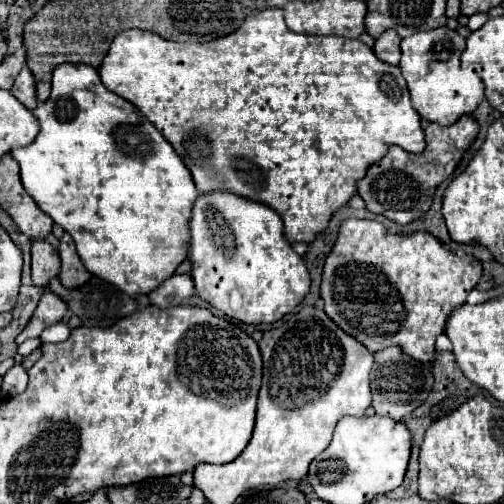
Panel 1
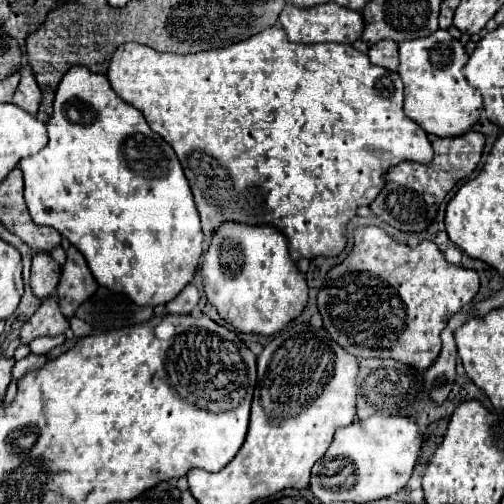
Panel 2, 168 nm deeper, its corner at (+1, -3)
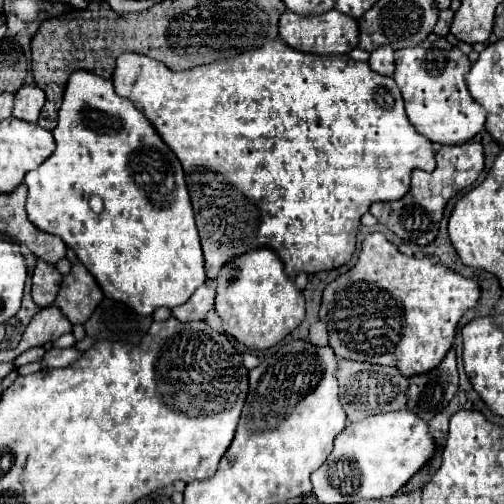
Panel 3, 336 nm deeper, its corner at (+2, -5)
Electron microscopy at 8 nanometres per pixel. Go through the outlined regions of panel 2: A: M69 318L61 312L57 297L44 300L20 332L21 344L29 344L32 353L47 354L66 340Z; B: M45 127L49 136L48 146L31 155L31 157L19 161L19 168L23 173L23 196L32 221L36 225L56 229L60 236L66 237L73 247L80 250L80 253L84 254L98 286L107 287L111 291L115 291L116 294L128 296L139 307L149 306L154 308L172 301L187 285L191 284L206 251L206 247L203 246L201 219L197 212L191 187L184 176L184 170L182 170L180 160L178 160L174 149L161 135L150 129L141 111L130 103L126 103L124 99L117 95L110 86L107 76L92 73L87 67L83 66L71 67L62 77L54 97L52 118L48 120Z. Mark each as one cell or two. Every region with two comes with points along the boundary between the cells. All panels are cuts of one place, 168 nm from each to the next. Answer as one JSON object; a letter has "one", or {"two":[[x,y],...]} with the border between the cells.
{"A":{"two":[[64,334],[41,335],[28,343]]},"B":"one"}

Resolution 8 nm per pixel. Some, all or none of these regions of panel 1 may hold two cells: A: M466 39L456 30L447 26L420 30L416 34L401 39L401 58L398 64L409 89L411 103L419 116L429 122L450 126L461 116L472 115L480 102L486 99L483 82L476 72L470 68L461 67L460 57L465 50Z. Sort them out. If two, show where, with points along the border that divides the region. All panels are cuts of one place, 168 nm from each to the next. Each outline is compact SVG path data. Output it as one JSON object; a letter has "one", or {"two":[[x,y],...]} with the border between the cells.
{"A":"one"}

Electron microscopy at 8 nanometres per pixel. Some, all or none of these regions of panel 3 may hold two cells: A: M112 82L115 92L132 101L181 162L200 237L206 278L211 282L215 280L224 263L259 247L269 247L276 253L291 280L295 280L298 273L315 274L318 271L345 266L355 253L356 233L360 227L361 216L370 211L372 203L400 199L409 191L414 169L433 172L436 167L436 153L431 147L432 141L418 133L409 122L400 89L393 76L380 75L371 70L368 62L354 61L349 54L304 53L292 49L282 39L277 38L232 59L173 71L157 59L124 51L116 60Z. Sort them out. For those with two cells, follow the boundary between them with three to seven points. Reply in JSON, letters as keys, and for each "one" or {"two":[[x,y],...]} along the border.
{"A":"one"}

